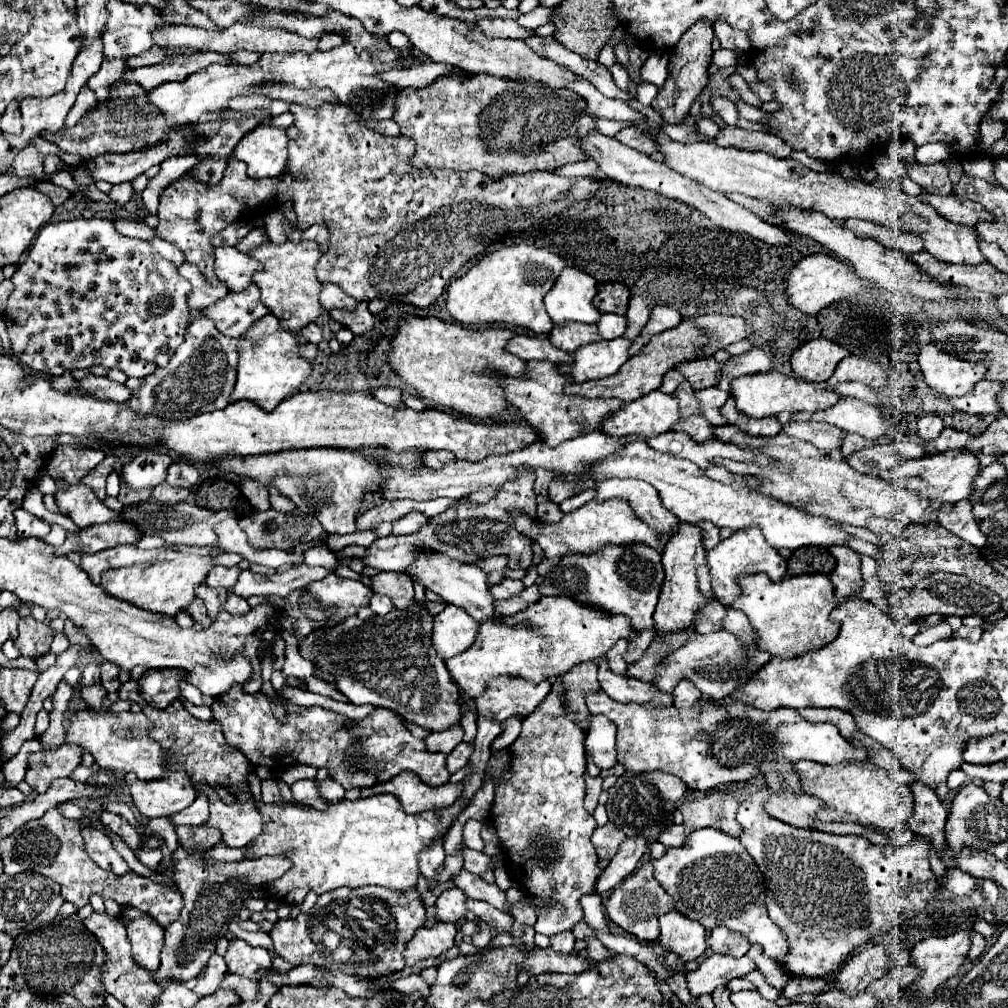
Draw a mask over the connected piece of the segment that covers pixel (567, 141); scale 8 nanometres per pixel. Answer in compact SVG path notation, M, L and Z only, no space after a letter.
M450 74L450 76L440 76L434 84L426 86L426 88L406 88L400 90L398 98L396 98L396 114L394 114L394 122L400 126L400 134L408 136L412 140L416 140L416 152L410 160L410 164L414 168L448 168L448 170L478 170L482 174L486 174L490 180L500 180L506 174L514 174L514 172L530 172L530 170L542 170L542 168L558 168L564 166L568 162L578 162L584 160L586 154L582 150L584 138L586 134L590 134L592 130L596 130L596 120L598 116L594 116L592 112L586 112L586 102L582 100L582 96L578 96L576 92L570 92L568 88L546 88L546 84L538 84L538 82L528 82L528 80L510 80L510 78L498 78L498 76L490 76L490 74Z

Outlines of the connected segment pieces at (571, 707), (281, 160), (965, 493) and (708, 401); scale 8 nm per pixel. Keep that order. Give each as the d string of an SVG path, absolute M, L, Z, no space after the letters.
M582 662L576 664L564 678L564 688L566 688L566 706L568 706L568 716L576 724L586 724L590 720L590 712L586 708L586 696L600 692L600 684L596 678L596 666Z
M260 124L250 130L234 148L234 156L248 166L252 180L280 176L288 158L288 134L286 128L274 128Z
M956 448L956 450L946 450L938 452L932 456L926 456L922 460L910 460L906 464L900 464L898 468L890 470L888 480L898 486L898 488L908 488L918 492L920 496L932 498L932 508L938 508L942 502L958 502L964 500L972 494L972 480L980 474L982 466L978 464L976 456L968 452L966 448Z
M706 388L706 390L698 390L696 392L698 400L700 400L700 410L706 416L708 422L712 422L714 426L726 426L728 420L720 414L720 406L728 400L728 392L722 392L720 388Z

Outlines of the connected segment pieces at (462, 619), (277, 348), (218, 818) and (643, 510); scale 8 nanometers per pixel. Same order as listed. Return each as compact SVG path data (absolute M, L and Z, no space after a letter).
M446 604L446 608L434 618L432 644L442 658L450 658L466 650L478 636L480 624L472 620L466 610Z
M266 314L256 320L248 332L246 340L240 342L240 360L238 360L238 380L236 388L230 396L230 402L238 400L254 400L266 410L272 410L284 398L300 392L302 384L308 380L312 372L312 364L298 354L300 340L290 330L280 326L280 320L274 314Z
M196 786L198 792L206 792L210 798L210 818L206 824L222 830L222 840L232 846L240 848L252 842L256 836L264 832L264 820L260 812L254 808L254 802L242 804L224 804L218 794L210 786Z
M610 478L610 480L596 482L594 490L596 490L596 496L594 496L596 502L606 502L610 498L628 500L634 514L642 518L648 526L658 530L660 534L672 534L678 526L678 518L670 514L658 500L656 488L644 480Z

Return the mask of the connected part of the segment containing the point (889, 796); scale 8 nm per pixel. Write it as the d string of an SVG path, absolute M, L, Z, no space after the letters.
M864 760L862 764L834 764L834 766L822 766L814 762L798 762L794 764L800 780L802 780L802 790L806 794L812 794L820 798L826 804L826 810L818 814L820 820L838 820L838 822L858 822L870 828L876 828L880 832L892 832L896 828L908 828L908 818L914 814L914 800L910 786L898 784L890 778L890 774L878 766L874 766L870 760Z

